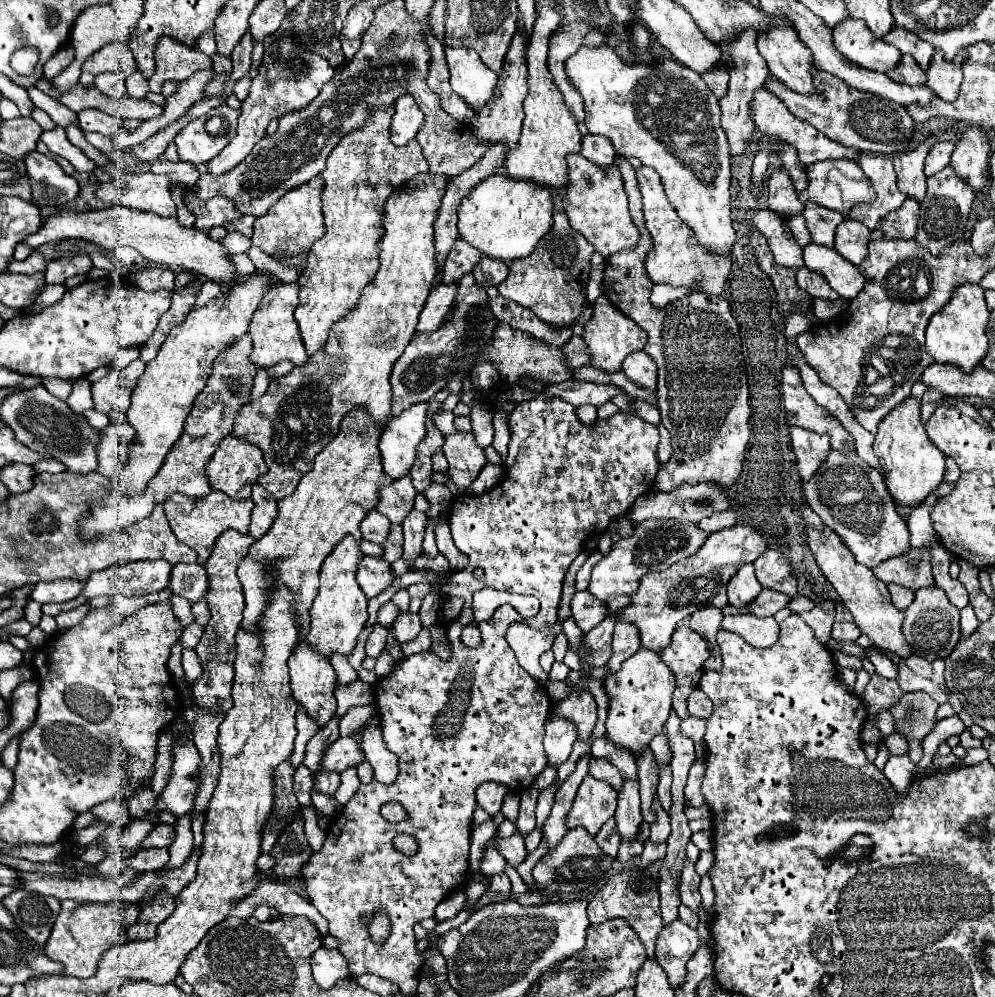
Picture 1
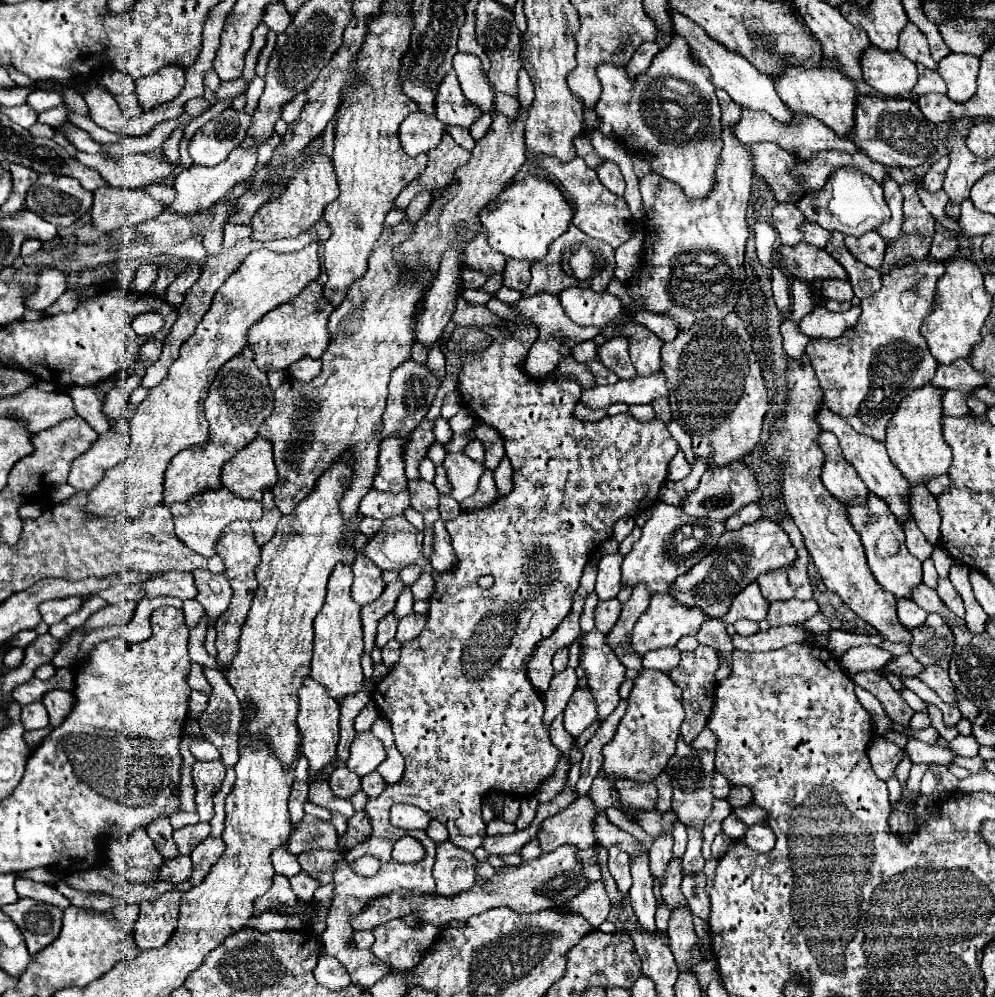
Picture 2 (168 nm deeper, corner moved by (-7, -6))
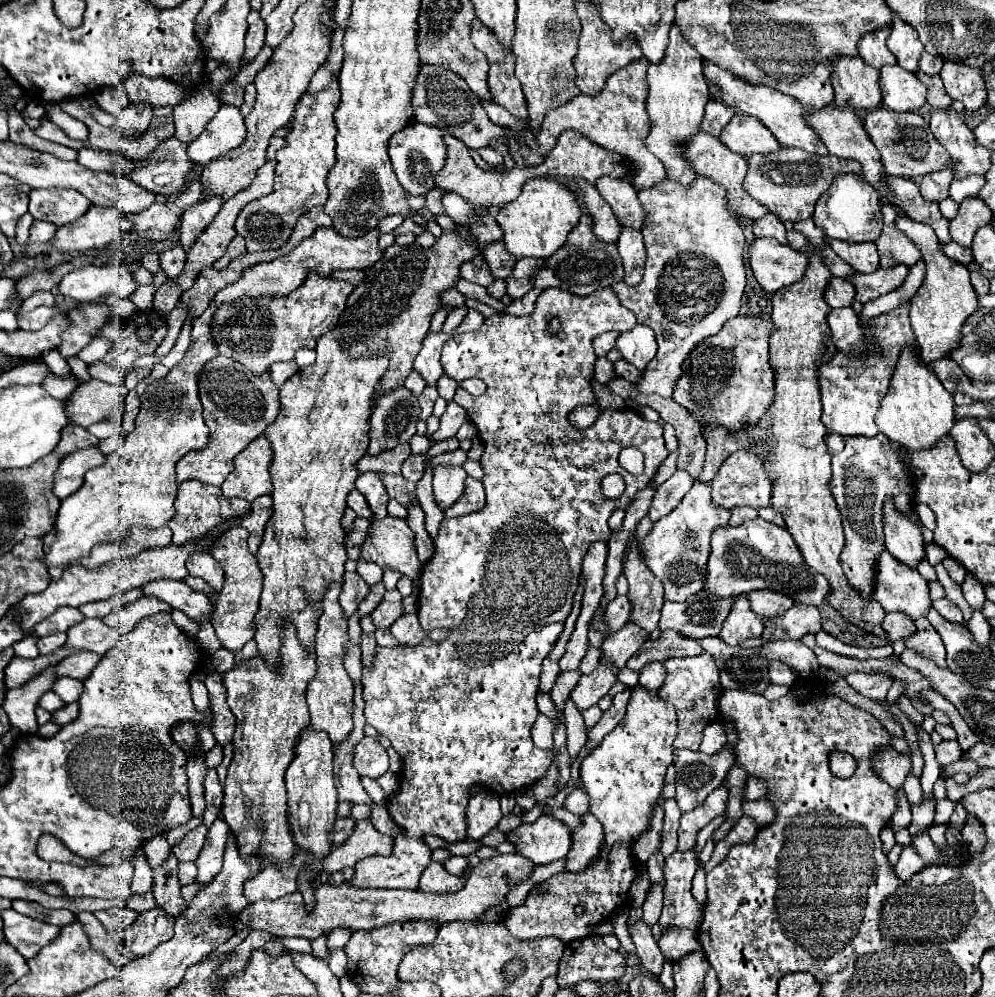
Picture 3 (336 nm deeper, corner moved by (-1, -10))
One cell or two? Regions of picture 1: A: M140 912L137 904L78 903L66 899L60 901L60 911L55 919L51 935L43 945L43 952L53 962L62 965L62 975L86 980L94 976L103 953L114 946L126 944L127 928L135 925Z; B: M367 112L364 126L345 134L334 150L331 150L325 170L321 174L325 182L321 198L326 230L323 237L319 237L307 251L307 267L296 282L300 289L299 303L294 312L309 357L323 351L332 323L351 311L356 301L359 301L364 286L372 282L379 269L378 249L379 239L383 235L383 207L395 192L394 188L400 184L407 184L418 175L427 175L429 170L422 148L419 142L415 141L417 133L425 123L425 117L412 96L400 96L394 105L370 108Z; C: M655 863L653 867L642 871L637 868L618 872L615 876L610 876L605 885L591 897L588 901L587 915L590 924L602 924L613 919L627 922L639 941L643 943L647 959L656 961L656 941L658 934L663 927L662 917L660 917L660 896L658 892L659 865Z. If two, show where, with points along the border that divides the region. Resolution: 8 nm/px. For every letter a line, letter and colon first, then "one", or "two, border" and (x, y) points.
A: one
B: two, border (394, 105), (389, 125), (390, 140), (400, 146), (414, 140)
C: one

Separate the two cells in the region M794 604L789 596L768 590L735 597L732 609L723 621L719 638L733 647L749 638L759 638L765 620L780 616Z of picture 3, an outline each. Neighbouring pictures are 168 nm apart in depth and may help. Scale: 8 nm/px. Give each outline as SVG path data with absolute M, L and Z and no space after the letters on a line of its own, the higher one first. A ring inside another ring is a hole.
M768 590L752 591L747 597L752 612L765 620L780 616L795 604L789 596Z
M747 595L735 597L728 617L723 621L719 638L728 646L739 646L749 638L759 638L764 630L765 618L752 612Z

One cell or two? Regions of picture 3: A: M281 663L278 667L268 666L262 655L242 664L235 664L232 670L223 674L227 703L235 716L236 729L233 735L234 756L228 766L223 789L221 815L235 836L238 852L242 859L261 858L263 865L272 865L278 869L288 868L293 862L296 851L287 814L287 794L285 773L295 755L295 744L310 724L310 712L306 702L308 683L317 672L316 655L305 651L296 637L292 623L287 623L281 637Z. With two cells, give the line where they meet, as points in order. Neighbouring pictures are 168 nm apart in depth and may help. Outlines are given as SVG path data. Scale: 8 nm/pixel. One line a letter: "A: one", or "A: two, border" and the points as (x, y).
A: one

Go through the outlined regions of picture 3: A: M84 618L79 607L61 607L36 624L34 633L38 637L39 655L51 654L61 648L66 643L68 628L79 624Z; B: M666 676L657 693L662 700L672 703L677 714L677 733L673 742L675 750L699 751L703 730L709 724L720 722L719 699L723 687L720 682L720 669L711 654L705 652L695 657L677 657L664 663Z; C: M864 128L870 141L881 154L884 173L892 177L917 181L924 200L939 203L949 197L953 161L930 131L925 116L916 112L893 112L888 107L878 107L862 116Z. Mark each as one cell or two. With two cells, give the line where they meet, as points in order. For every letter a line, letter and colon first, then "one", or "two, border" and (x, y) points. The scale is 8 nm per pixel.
A: two, border (65, 633), (61, 631), (51, 632), (48, 635), (38, 637)
B: one
C: two, border (950, 169), (946, 167), (932, 171), (921, 176), (917, 181)

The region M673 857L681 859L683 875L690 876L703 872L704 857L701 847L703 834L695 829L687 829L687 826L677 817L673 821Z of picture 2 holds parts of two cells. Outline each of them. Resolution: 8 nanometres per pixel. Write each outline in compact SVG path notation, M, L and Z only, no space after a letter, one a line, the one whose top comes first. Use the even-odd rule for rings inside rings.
M677 817L673 821L673 830L671 831L673 836L673 857L684 857L685 850L688 843L688 831L687 826L681 822Z
M687 829L688 843L684 857L681 858L683 875L690 876L703 872L704 857L702 857L701 847L703 834L695 829Z

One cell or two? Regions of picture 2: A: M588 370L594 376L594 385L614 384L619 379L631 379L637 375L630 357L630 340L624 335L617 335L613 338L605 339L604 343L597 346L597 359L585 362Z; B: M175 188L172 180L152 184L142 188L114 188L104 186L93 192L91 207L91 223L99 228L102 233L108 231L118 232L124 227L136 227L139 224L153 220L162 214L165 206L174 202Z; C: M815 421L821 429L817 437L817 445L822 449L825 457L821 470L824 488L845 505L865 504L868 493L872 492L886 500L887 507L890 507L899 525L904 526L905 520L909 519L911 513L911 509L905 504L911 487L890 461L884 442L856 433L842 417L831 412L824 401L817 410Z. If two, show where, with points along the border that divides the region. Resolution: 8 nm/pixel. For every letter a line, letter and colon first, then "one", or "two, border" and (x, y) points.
A: two, border (596, 359), (608, 368), (618, 379)
B: two, border (145, 187), (153, 197), (165, 205)
C: two, border (821, 431), (830, 431), (835, 436), (838, 440), (841, 454), (855, 470), (869, 491)

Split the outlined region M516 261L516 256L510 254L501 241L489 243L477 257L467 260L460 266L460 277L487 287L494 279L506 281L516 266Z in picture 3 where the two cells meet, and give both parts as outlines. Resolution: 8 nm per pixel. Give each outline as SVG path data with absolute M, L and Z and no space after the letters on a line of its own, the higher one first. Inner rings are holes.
M501 241L489 243L481 253L490 267L492 276L495 279L506 281L511 274L511 270L516 266L516 256L510 254Z
M481 252L460 266L460 277L484 287L490 286L495 279Z

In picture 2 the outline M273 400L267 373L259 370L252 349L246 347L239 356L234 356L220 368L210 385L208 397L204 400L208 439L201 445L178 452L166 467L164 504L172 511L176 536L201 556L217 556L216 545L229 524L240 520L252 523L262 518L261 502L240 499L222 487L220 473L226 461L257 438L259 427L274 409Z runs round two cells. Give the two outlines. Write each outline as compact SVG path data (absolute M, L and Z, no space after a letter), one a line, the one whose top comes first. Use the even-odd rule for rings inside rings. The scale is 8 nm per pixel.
M246 347L239 356L226 362L210 385L208 397L204 400L204 415L209 424L209 437L201 445L191 446L175 454L166 467L163 483L164 504L173 504L190 500L198 493L222 487L220 473L226 461L238 450L257 438L262 422L274 409L274 393L269 388L267 373L259 370L254 363L251 348Z
M225 487L205 490L198 496L190 497L190 500L173 504L169 510L172 511L176 536L188 548L204 557L217 556L216 545L226 526L240 520L252 523L263 515L261 502L240 499Z

